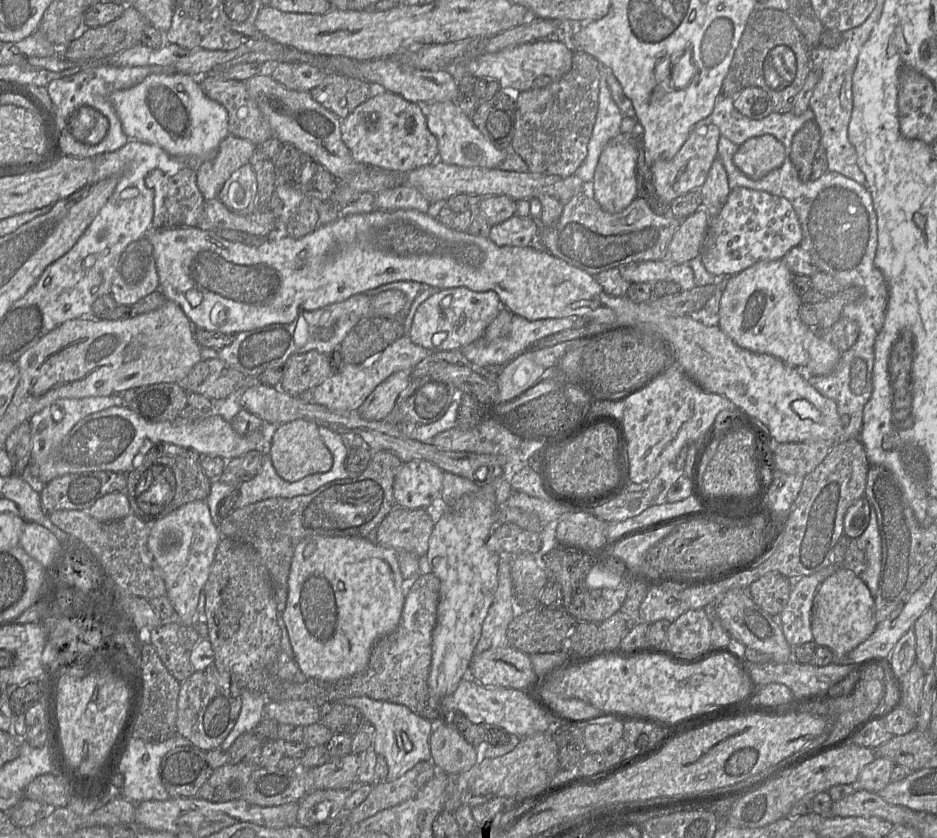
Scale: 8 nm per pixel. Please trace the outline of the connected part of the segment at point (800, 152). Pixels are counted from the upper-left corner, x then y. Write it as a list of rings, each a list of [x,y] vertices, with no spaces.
[[[806,122],[794,135],[789,158],[797,170],[800,180],[810,179],[815,153],[820,146],[820,130],[815,122]]]

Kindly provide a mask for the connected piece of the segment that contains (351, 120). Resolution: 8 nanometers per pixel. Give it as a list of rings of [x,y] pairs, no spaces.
[[[375,90],[373,96],[341,120],[341,135],[344,144],[357,162],[391,172],[408,172],[438,159],[437,139],[430,132],[426,117],[419,105],[385,90]]]

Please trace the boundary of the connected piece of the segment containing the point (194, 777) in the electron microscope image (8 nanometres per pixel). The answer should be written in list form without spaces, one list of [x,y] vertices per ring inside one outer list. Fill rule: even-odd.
[[[178,746],[162,759],[160,775],[170,797],[197,797],[202,785],[210,778],[214,769],[206,760],[206,752],[194,746]]]

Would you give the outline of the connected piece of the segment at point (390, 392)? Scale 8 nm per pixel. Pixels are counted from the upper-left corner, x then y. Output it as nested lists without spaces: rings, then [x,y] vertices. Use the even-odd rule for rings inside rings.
[[[400,370],[380,383],[357,410],[366,420],[385,420],[392,412],[399,395],[406,389],[412,370]]]

